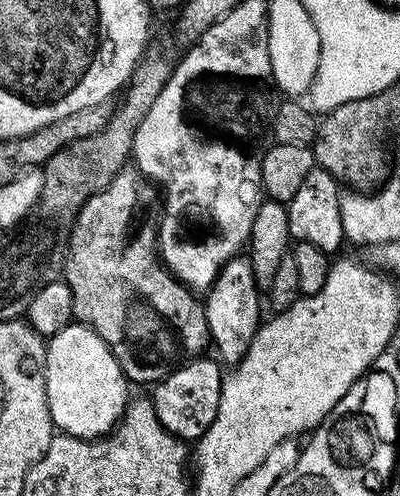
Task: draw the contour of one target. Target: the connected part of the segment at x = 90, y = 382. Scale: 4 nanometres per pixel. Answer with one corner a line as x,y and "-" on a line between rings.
74,323
63,327
45,346
47,403
54,426
71,437
96,439
110,433
131,400
130,382
115,355
94,329

